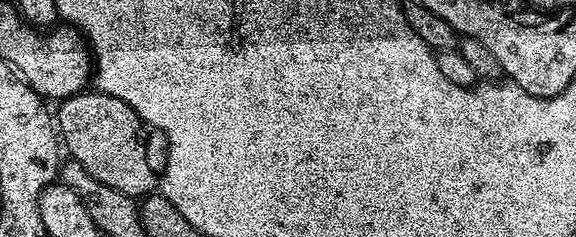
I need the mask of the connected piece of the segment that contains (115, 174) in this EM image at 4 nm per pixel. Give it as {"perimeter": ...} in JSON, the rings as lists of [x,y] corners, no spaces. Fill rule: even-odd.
{"perimeter":[[[84,89],[78,95],[62,100],[58,107],[57,131],[61,136],[62,146],[66,154],[76,159],[85,173],[89,173],[89,177],[101,181],[101,185],[109,185],[109,189],[117,189],[132,197],[146,197],[156,190],[157,171],[156,168],[155,171],[151,168],[151,163],[147,160],[147,139],[143,136],[145,124],[128,103],[98,89]]]}

